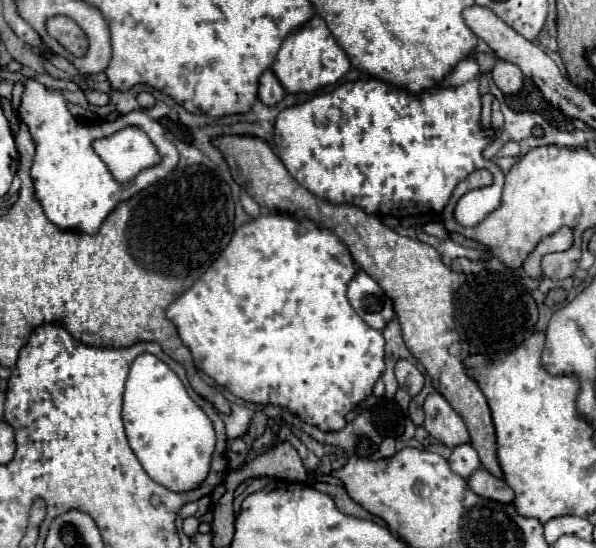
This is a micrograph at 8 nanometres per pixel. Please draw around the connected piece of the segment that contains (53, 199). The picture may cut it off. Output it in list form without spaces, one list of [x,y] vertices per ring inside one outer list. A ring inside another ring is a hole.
[[[35,80],[25,82],[25,90],[21,96],[21,106],[17,110],[17,116],[21,122],[27,124],[31,138],[37,146],[37,154],[35,154],[33,168],[31,168],[35,196],[39,204],[43,206],[43,212],[47,214],[47,218],[63,230],[79,230],[85,234],[99,232],[103,220],[109,216],[109,212],[119,202],[131,198],[143,188],[165,178],[177,166],[177,160],[179,160],[175,144],[165,138],[163,126],[151,120],[143,110],[123,114],[115,122],[101,122],[99,126],[83,126],[69,114],[61,92],[45,88],[43,84]],[[125,126],[143,128],[163,158],[161,164],[141,170],[139,178],[133,178],[131,184],[119,184],[111,176],[103,160],[97,156],[97,152],[93,150],[95,140],[107,138]]]

